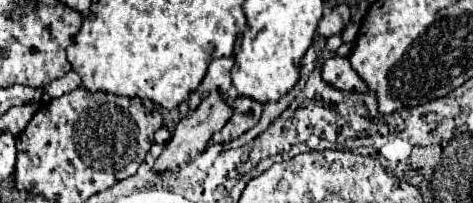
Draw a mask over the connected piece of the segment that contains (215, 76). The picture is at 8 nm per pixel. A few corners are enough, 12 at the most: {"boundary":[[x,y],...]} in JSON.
{"boundary":[[233,56],[217,58],[189,96],[193,112],[213,92],[231,88]]}

